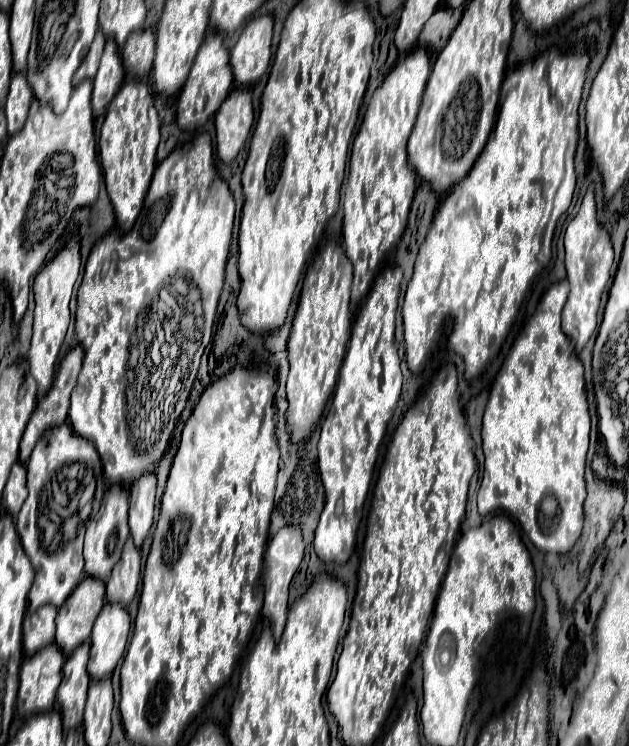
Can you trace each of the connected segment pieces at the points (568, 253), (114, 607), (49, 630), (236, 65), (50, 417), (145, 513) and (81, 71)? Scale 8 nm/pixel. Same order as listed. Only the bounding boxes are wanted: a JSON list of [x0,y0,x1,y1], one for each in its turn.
[[561,187,613,353],[87,603,131,681],[23,605,55,655],[231,15,273,85],[19,347,83,463],[129,473,155,547],[73,29,105,85]]

